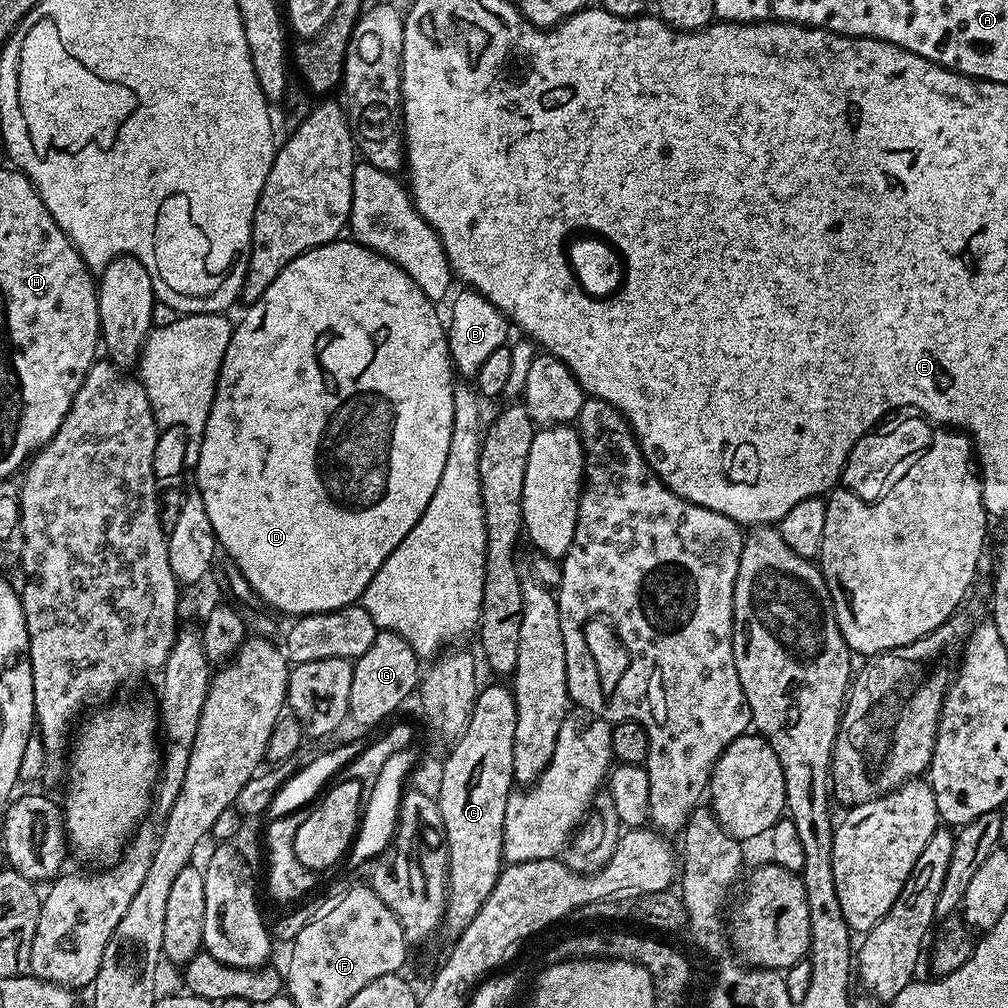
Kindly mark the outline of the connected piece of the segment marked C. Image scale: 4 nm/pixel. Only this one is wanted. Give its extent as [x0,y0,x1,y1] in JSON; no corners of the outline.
[438,682,516,938]

